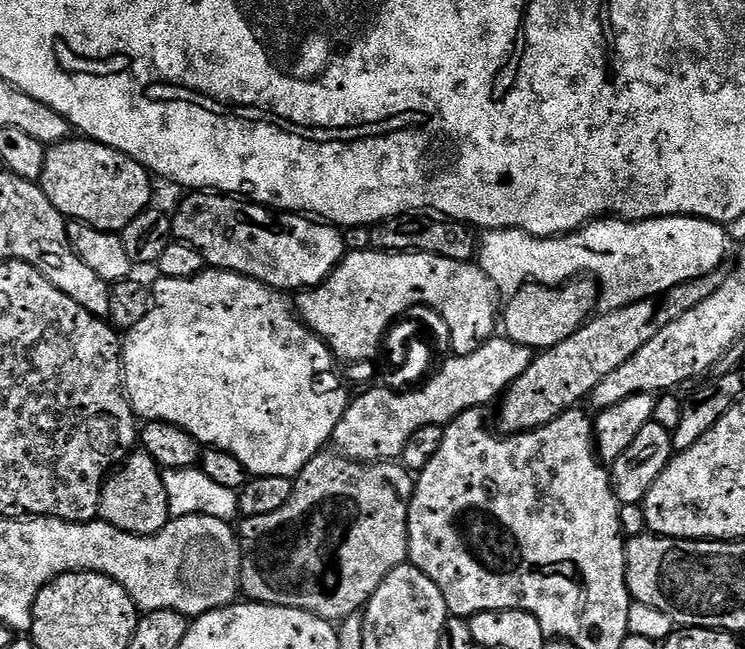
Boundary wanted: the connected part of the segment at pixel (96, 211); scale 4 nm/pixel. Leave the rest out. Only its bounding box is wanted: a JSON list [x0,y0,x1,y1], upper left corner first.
[38,138,153,233]

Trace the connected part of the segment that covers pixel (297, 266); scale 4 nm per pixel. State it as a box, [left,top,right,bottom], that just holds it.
[171,190,346,294]

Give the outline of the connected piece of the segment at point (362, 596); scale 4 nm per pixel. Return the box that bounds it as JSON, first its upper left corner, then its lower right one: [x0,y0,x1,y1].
[239,450,414,622]

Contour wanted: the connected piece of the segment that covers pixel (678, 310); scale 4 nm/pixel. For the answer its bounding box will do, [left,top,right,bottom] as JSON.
[499,270,725,434]

